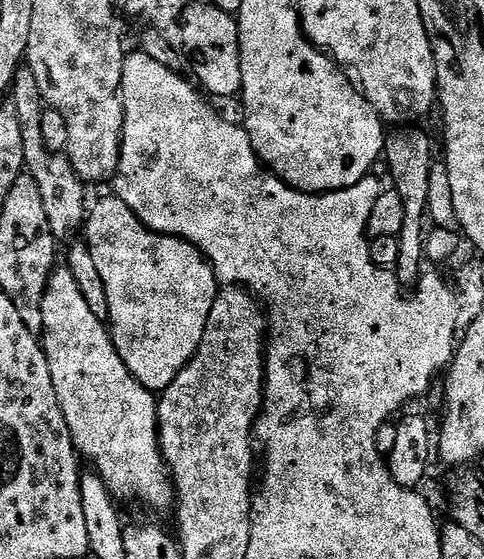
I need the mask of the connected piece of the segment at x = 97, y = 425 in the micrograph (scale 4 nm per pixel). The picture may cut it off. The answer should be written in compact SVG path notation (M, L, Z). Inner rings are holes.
M67 266L57 267L48 280L48 288L42 298L42 322L42 343L48 356L58 406L66 418L68 433L72 435L77 453L96 467L93 468L95 475L102 478L108 493L117 501L140 499L148 508L157 508L160 512L168 508L169 511L176 502L176 486L164 455L160 453L157 397L130 374L126 362L122 362L114 346L109 325L90 310L86 298L82 298L82 290L78 290L78 282L74 282L74 274L70 274Z

